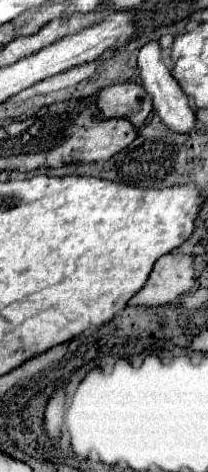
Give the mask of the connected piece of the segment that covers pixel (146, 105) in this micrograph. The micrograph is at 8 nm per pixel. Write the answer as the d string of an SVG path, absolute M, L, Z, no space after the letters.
M120 83L98 93L98 107L104 117L126 117L136 127L144 125L154 109L152 97L138 83Z

